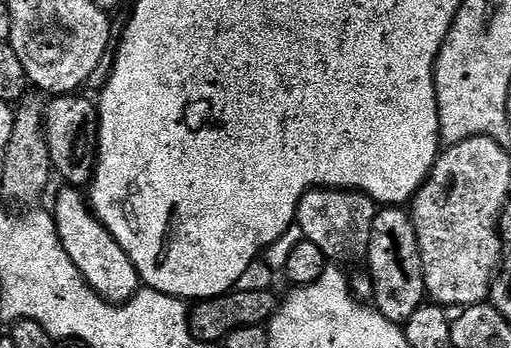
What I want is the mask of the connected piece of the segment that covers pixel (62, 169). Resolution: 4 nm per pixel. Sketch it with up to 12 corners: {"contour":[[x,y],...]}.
{"contour":[[57,94],[44,132],[55,174],[77,189],[96,174],[100,112]]}

